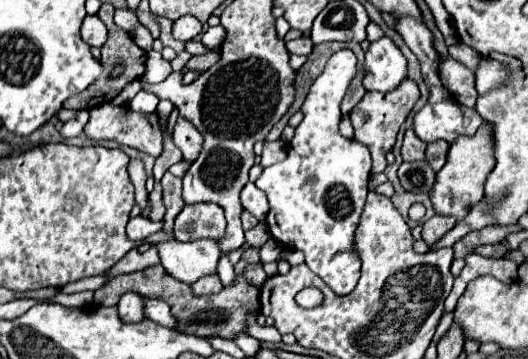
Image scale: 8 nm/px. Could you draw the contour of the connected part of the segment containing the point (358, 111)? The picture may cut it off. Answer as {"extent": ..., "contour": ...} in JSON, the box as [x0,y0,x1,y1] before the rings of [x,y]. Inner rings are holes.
{"extent":[349,79,419,173],"contour":[[[405,79],[391,93],[377,93],[377,91],[365,93],[365,97],[349,113],[351,115],[353,129],[355,129],[353,139],[359,141],[359,143],[363,143],[363,145],[367,145],[369,151],[371,151],[371,157],[373,157],[373,173],[383,173],[385,171],[385,167],[387,167],[385,153],[393,149],[395,139],[397,139],[397,133],[399,133],[399,127],[403,125],[403,121],[407,119],[409,111],[415,107],[417,101],[419,101],[419,87],[417,87],[417,83],[411,81],[411,79]]]}

